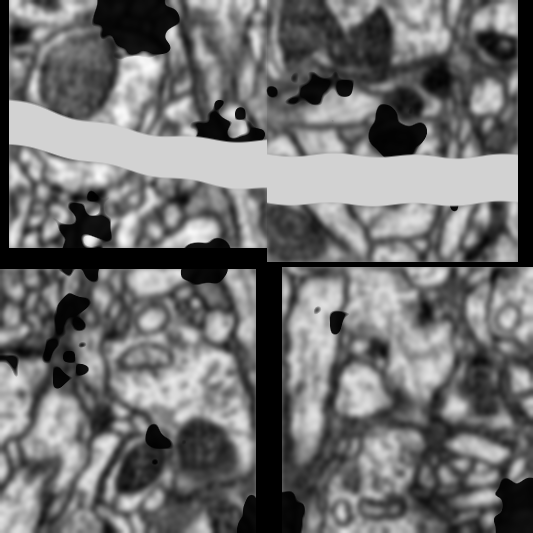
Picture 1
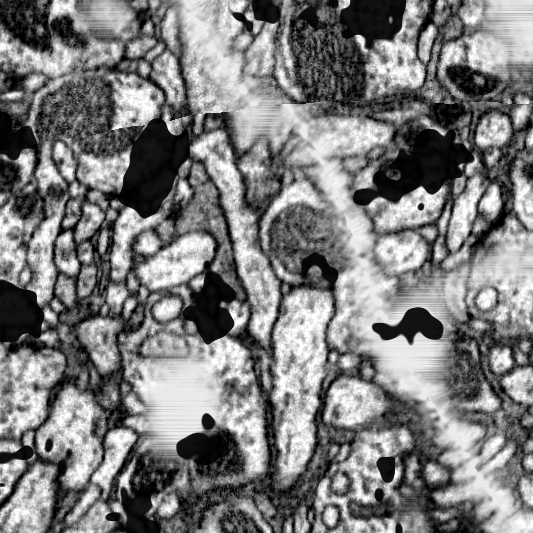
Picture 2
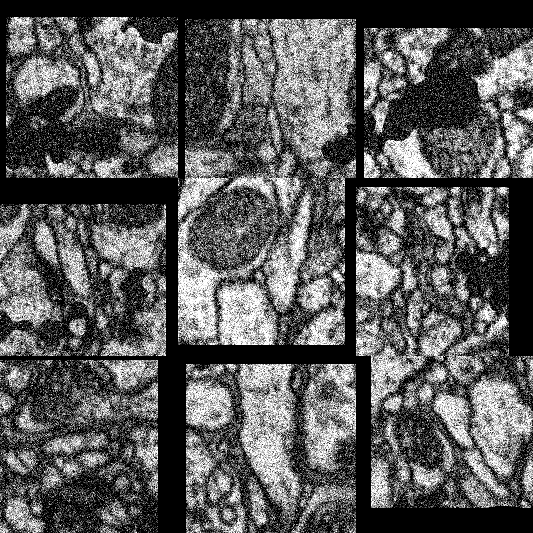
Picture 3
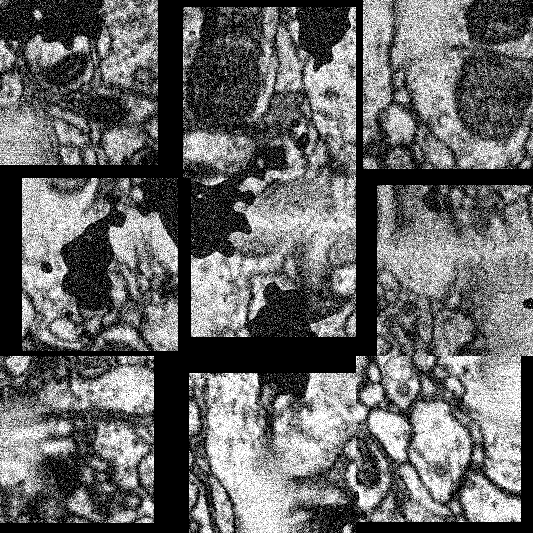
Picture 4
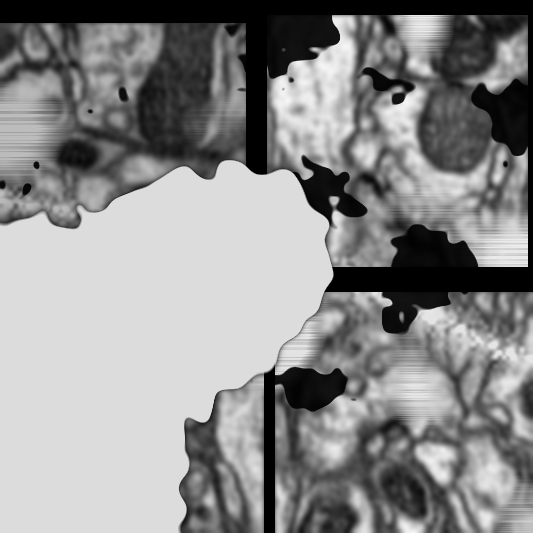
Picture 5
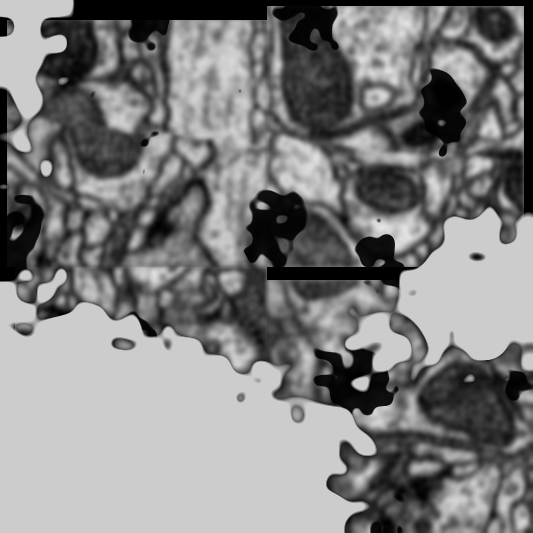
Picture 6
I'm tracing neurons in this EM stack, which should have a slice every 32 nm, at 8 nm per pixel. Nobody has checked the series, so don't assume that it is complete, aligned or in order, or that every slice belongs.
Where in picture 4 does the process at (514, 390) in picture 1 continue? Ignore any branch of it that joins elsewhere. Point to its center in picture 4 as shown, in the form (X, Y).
(17, 362)

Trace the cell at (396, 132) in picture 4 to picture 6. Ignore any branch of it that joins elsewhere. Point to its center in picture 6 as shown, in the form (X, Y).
(193, 146)

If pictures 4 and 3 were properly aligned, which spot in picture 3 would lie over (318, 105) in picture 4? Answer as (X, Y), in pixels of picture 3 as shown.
(285, 121)

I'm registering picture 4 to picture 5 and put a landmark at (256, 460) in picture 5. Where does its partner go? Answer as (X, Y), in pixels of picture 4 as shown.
(246, 473)

